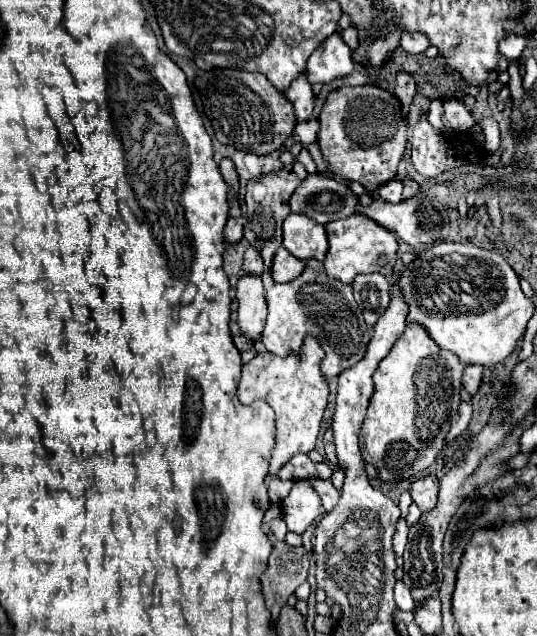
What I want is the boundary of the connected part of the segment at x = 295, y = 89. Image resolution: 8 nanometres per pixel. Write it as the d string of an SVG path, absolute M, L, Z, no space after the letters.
M301 73L301 79L295 79L289 87L289 91L285 91L285 97L295 105L295 113L297 113L297 121L307 121L311 119L313 113L313 87L311 83L305 79L305 73Z

